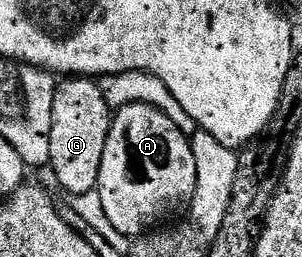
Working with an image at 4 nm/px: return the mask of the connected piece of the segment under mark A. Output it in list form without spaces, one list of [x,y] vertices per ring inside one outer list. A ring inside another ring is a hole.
[[[131,104],[122,106],[121,109],[114,111],[111,119],[111,127],[109,128],[109,140],[105,140],[105,156],[101,156],[101,172],[99,173],[98,193],[103,193],[99,198],[99,206],[103,209],[103,214],[107,217],[107,222],[119,234],[124,234],[128,240],[134,240],[150,231],[152,228],[160,225],[159,218],[163,218],[166,214],[171,214],[179,205],[190,203],[193,192],[197,188],[197,160],[193,160],[193,148],[188,135],[181,132],[181,128],[177,128],[177,124],[173,124],[173,120],[169,120],[169,116],[165,116],[165,112],[161,112],[157,108],[153,108],[149,104]]]

